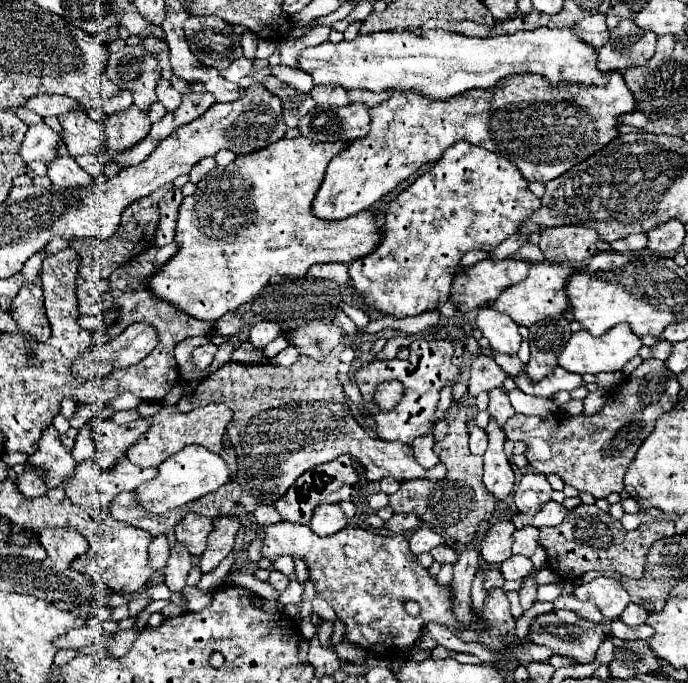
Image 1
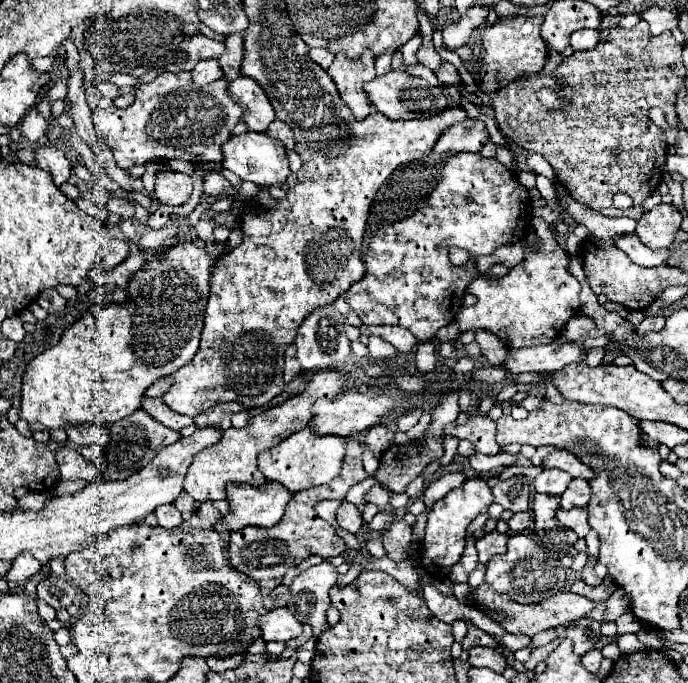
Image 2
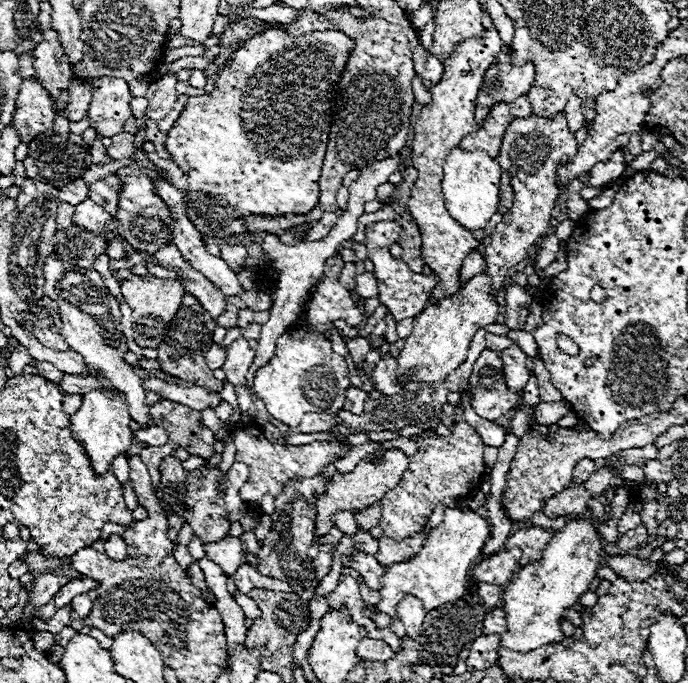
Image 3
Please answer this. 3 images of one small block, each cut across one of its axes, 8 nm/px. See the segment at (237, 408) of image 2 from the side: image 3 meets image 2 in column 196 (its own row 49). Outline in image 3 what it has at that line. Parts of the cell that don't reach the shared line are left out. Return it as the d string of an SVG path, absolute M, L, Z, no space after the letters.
M418 46L414 50L414 68L416 68L416 74L428 82L426 88L430 90L432 84L436 84L436 80L442 78L442 62L432 56L424 46Z

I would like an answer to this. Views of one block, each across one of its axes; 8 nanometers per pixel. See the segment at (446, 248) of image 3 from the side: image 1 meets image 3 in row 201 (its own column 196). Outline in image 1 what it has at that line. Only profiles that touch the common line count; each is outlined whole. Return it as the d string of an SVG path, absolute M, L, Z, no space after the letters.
M208 404L202 408L194 408L192 412L186 414L180 414L176 408L162 408L156 416L150 418L152 424L150 430L144 436L140 436L140 440L130 448L130 452L126 452L126 458L140 468L152 468L152 466L158 468L168 456L176 454L188 444L200 444L212 452L220 452L222 436L230 420L232 420L232 412L224 404Z

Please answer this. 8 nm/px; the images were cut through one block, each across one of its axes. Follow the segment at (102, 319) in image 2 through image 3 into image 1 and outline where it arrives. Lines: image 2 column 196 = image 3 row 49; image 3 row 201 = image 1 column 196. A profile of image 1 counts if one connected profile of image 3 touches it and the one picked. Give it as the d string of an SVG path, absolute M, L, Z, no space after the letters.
M302 136L292 140L282 138L254 154L238 156L234 170L218 170L214 176L208 176L206 188L198 186L196 194L182 200L174 238L178 252L146 280L146 288L192 318L216 322L222 314L234 312L244 302L252 300L276 274L304 276L312 264L352 262L370 254L380 240L380 226L376 224L372 210L364 210L358 216L338 222L314 218L310 212L310 204L324 180L328 162L346 146L348 142L344 140L314 142Z

